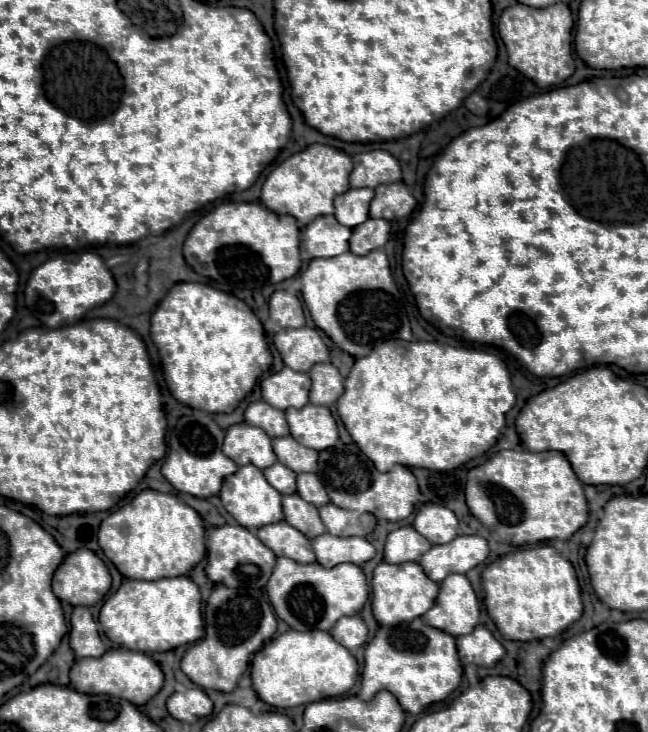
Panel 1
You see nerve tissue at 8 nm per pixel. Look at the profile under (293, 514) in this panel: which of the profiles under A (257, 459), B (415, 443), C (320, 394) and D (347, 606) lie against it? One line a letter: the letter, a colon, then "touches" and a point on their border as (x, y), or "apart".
A: apart
B: apart
C: apart
D: apart

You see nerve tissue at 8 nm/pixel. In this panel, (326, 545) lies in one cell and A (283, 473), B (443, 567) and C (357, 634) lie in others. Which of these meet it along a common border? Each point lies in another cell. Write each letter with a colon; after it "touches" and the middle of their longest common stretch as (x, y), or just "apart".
A: apart
B: apart
C: apart

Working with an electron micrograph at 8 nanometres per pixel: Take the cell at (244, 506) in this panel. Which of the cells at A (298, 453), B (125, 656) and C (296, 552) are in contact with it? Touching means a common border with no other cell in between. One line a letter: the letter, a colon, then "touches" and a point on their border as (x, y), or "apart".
A: apart
B: apart
C: touches (268, 524)

